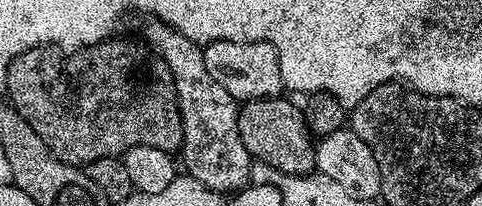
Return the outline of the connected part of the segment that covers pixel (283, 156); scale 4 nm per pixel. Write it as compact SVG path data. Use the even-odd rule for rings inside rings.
M285 98L248 100L237 113L239 137L243 137L243 145L258 164L266 163L283 175L307 175L317 166L315 139L305 124L304 110Z

